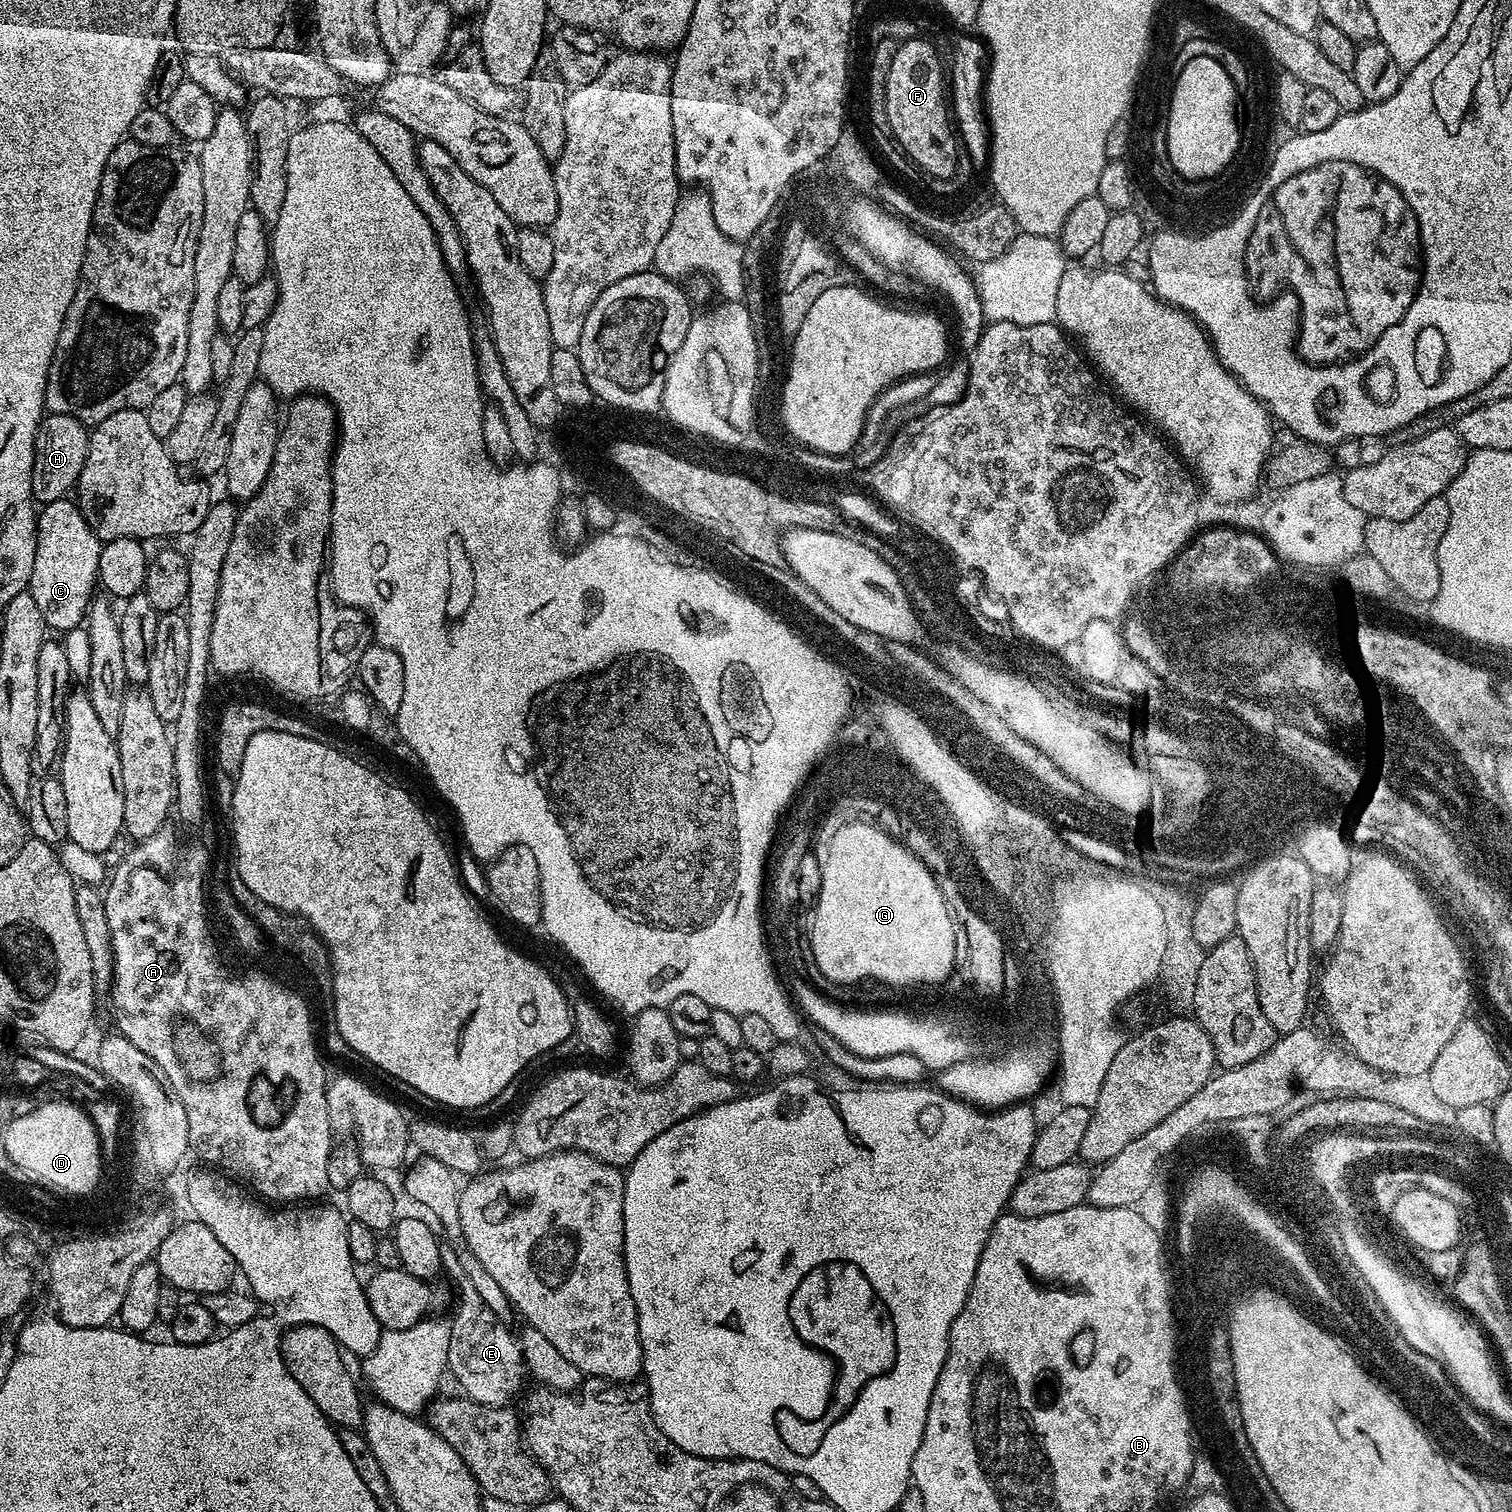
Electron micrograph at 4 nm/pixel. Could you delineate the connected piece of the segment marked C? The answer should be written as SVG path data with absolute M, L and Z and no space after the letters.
M65 498L43 505L36 518L36 549L34 550L34 570L30 574L27 591L31 592L38 610L42 610L42 618L48 623L49 629L57 628L60 632L68 632L85 623L88 607L91 606L98 592L98 558L102 542L96 536L92 525L80 513L79 503Z

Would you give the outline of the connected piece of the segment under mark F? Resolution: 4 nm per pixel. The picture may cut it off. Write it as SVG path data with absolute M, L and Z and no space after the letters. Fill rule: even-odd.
M915 38L900 44L886 78L885 98L893 128L905 148L920 160L924 176L947 182L958 172L958 153L954 150L958 136L946 99L946 68L944 64L940 65L940 60L941 53L937 52L931 39Z

